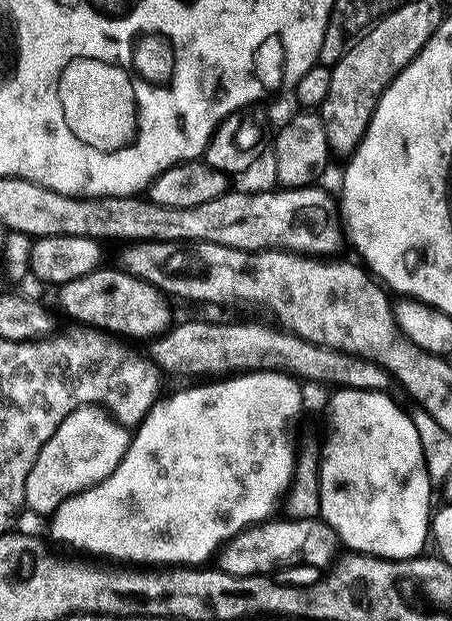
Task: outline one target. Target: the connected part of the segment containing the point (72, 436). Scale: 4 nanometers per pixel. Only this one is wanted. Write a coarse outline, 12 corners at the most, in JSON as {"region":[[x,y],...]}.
{"region":[[79,404],[48,436],[25,505],[50,516],[124,460],[132,434]]}

